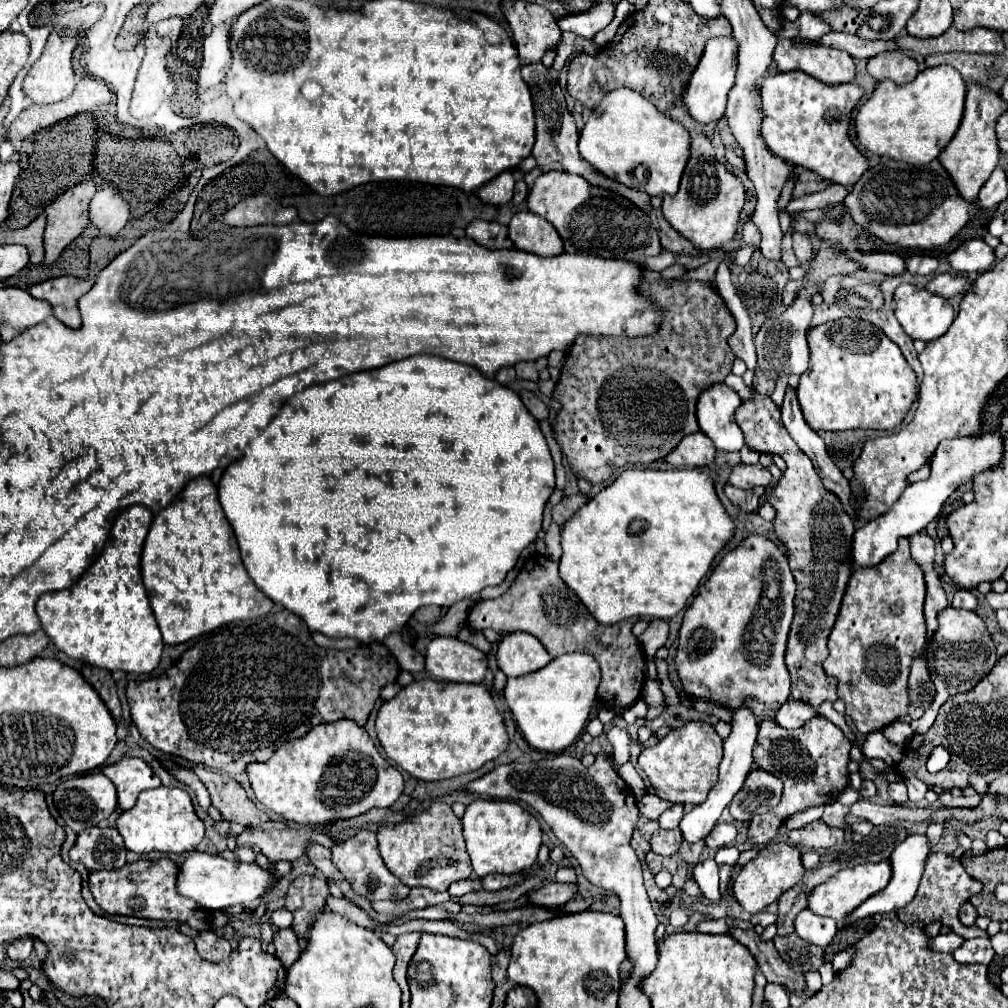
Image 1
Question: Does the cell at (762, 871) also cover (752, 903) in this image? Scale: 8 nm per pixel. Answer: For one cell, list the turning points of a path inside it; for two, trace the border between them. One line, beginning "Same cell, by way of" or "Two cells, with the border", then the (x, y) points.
Same cell, by way of (770, 879), (767, 885)

